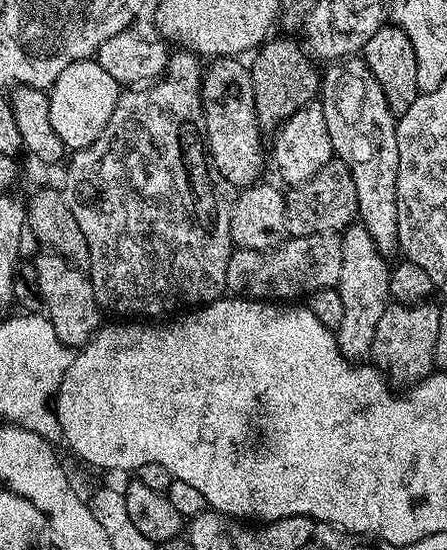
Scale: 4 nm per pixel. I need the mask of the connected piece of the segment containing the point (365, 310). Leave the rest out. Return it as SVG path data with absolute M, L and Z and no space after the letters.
M354 223L341 234L342 266L340 279L336 286L340 300L344 302L344 319L340 319L336 336L338 349L351 359L369 354L370 344L376 335L376 323L380 323L380 315L384 315L387 305L391 304L390 271L386 265L387 258L372 243L372 235L368 235L366 226Z

